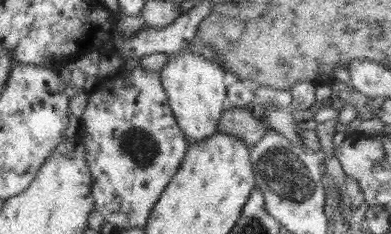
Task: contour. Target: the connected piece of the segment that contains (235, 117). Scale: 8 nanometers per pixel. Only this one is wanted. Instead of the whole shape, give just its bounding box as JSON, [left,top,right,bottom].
[217,109,267,149]

